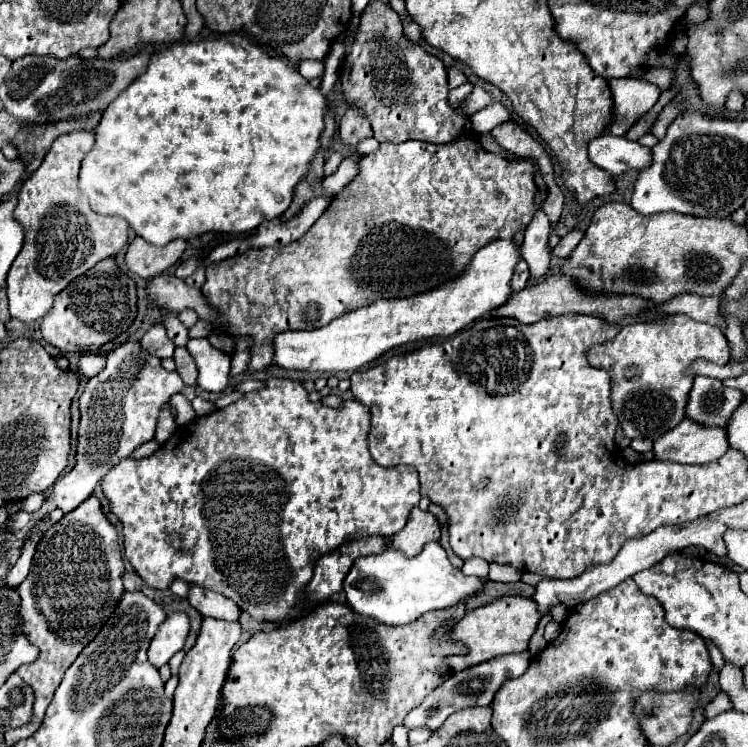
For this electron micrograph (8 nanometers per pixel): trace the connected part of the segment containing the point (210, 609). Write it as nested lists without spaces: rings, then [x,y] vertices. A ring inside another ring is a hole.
[[[192,585],[186,599],[204,617],[226,619],[226,621],[236,621],[240,617],[240,609],[228,597],[204,589],[200,585]]]

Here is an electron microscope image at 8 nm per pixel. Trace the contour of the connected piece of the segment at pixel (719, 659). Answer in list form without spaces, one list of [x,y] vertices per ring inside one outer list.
[[[704,639],[704,643],[706,643],[706,647],[708,647],[708,653],[710,653],[710,657],[712,657],[714,667],[716,667],[716,669],[722,669],[722,665],[724,665],[724,655],[722,655],[722,651],[720,651],[710,639]]]

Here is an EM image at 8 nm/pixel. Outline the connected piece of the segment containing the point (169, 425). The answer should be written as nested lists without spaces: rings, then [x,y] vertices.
[[[164,403],[164,407],[160,409],[158,425],[156,425],[156,435],[154,435],[156,441],[160,445],[164,445],[170,439],[170,435],[174,433],[174,429],[176,429],[176,419],[172,415],[172,405],[170,403]]]

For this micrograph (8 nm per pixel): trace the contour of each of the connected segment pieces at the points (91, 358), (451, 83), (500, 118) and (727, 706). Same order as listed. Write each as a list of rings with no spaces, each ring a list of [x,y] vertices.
[[[84,353],[80,359],[78,359],[78,373],[82,377],[94,377],[96,373],[102,371],[106,359],[104,355],[94,355],[94,353]]]
[[[448,67],[448,87],[450,87],[450,89],[454,89],[454,87],[466,83],[466,81],[468,81],[466,75],[464,75],[458,67]]]
[[[492,103],[492,105],[480,109],[478,113],[474,113],[474,115],[470,117],[470,121],[472,121],[474,131],[478,131],[478,133],[488,133],[488,131],[492,131],[496,125],[500,125],[500,123],[504,123],[504,121],[512,121],[512,115],[510,115],[510,111],[508,111],[502,103]]]
[[[720,691],[714,701],[706,707],[706,719],[712,719],[716,717],[718,713],[724,713],[724,711],[730,711],[732,709],[732,701],[730,701],[730,695],[726,691]]]

